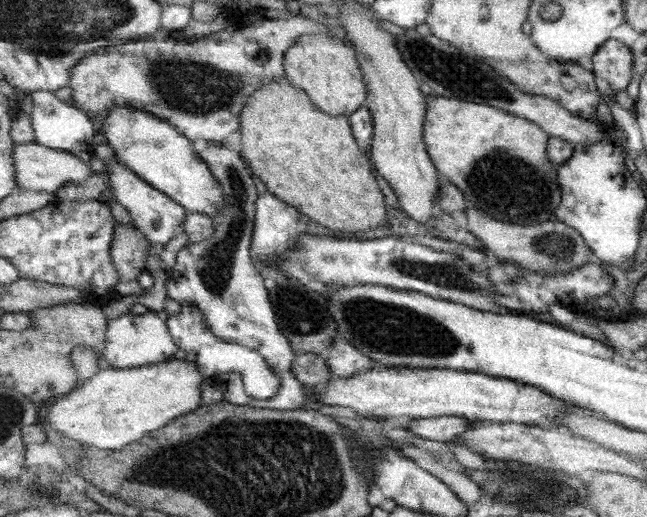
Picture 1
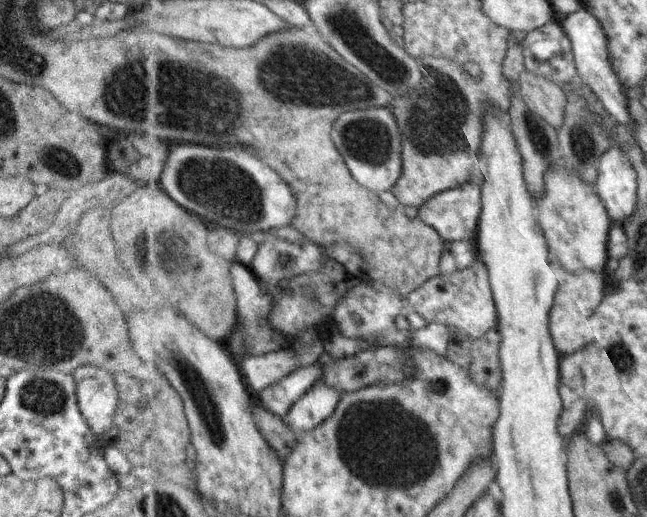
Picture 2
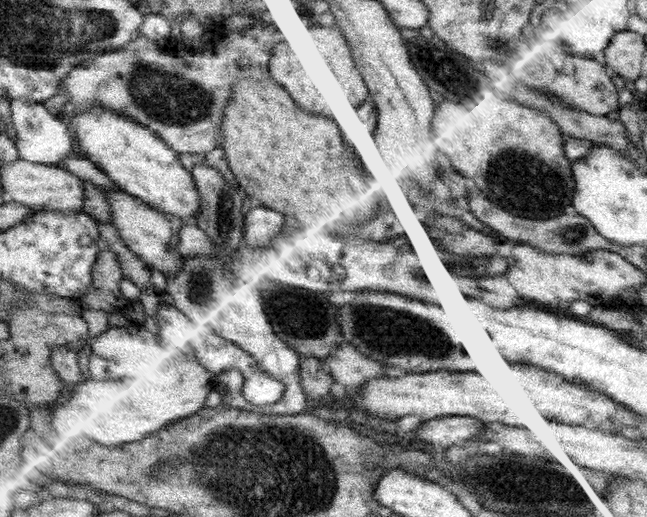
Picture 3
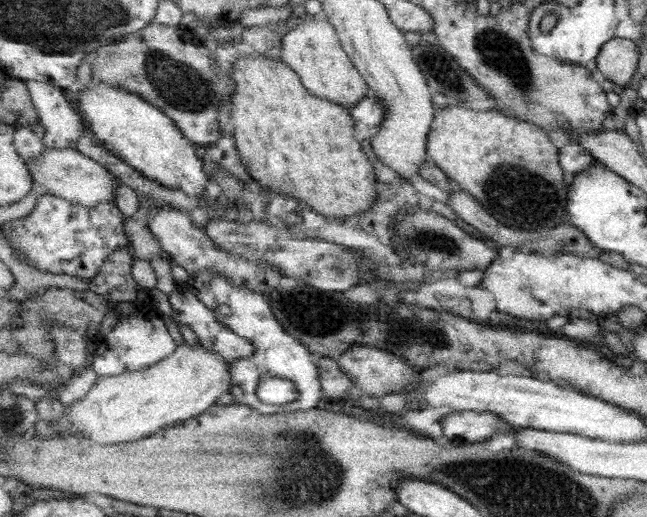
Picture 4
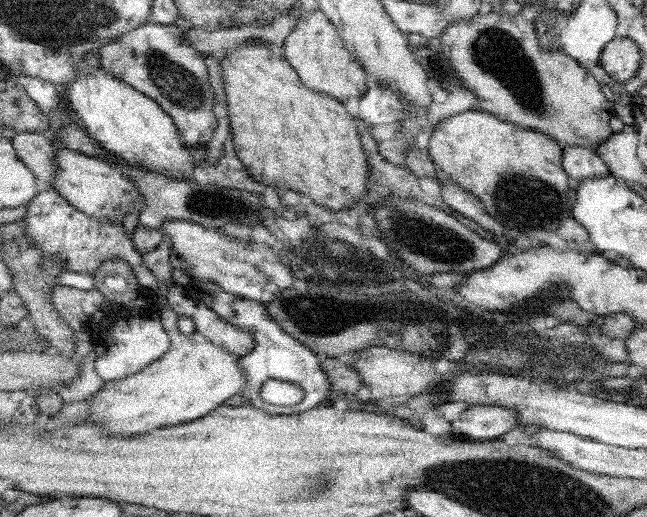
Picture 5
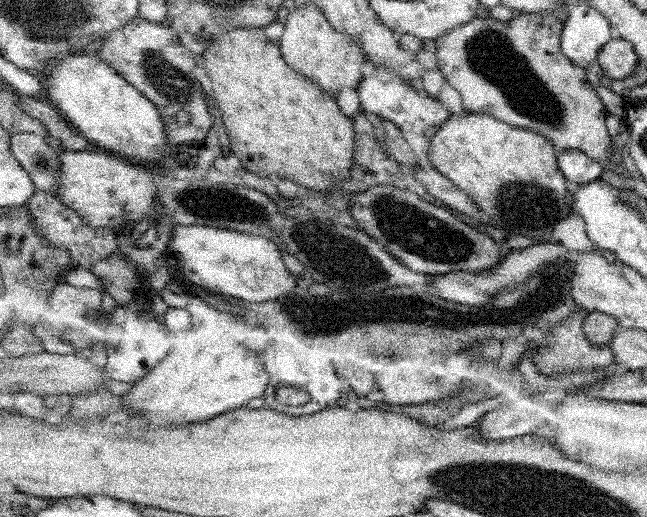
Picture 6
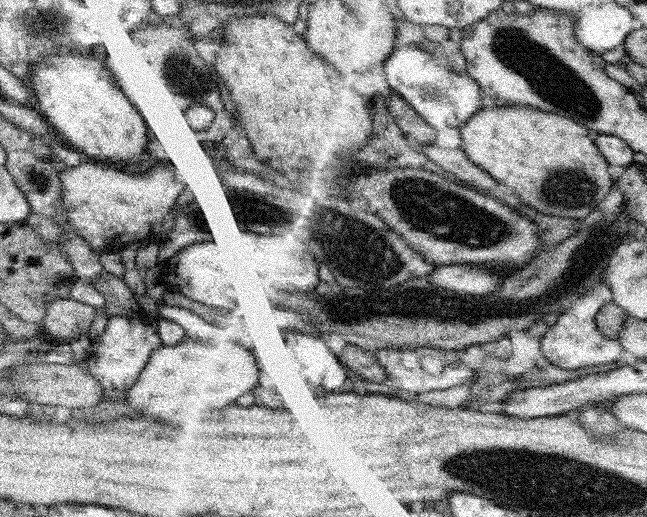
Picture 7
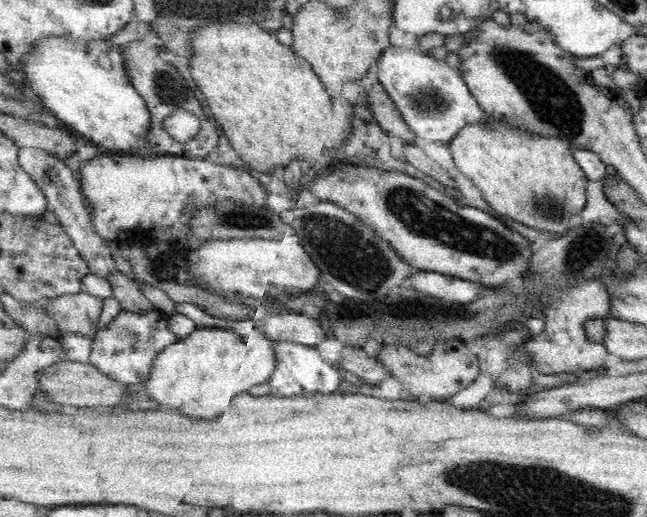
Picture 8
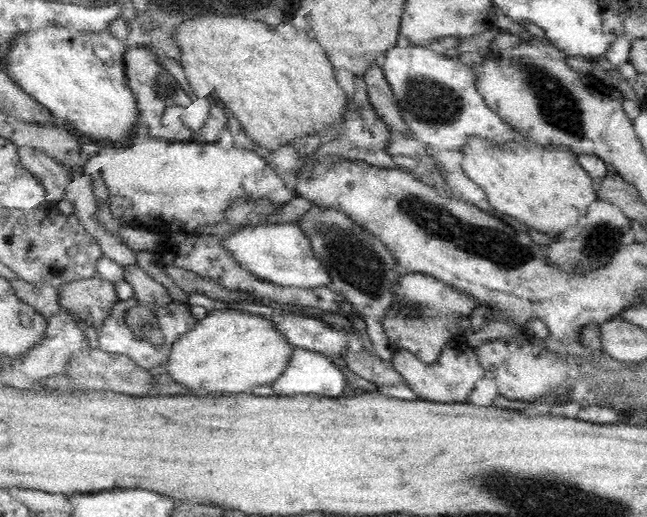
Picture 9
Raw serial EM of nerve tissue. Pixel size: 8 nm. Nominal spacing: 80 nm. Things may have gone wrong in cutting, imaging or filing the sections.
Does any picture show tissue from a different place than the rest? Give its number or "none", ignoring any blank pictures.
2

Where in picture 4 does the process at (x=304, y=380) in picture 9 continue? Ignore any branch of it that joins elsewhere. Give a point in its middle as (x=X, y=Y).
(x=247, y=312)

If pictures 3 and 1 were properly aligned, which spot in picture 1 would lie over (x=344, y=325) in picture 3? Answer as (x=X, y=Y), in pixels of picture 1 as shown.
(x=349, y=322)

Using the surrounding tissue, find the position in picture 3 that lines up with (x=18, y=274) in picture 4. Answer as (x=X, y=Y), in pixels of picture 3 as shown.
(x=1, y=286)

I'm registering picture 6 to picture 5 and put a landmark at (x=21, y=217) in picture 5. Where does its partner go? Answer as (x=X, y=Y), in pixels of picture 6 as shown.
(x=14, y=215)

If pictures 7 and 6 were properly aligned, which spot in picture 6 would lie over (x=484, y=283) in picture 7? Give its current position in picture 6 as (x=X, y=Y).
(x=466, y=293)

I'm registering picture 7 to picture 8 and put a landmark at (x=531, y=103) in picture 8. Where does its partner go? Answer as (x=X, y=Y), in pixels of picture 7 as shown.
(x=545, y=95)

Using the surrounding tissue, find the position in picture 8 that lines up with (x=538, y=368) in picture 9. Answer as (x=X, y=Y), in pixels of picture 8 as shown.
(x=534, y=366)

